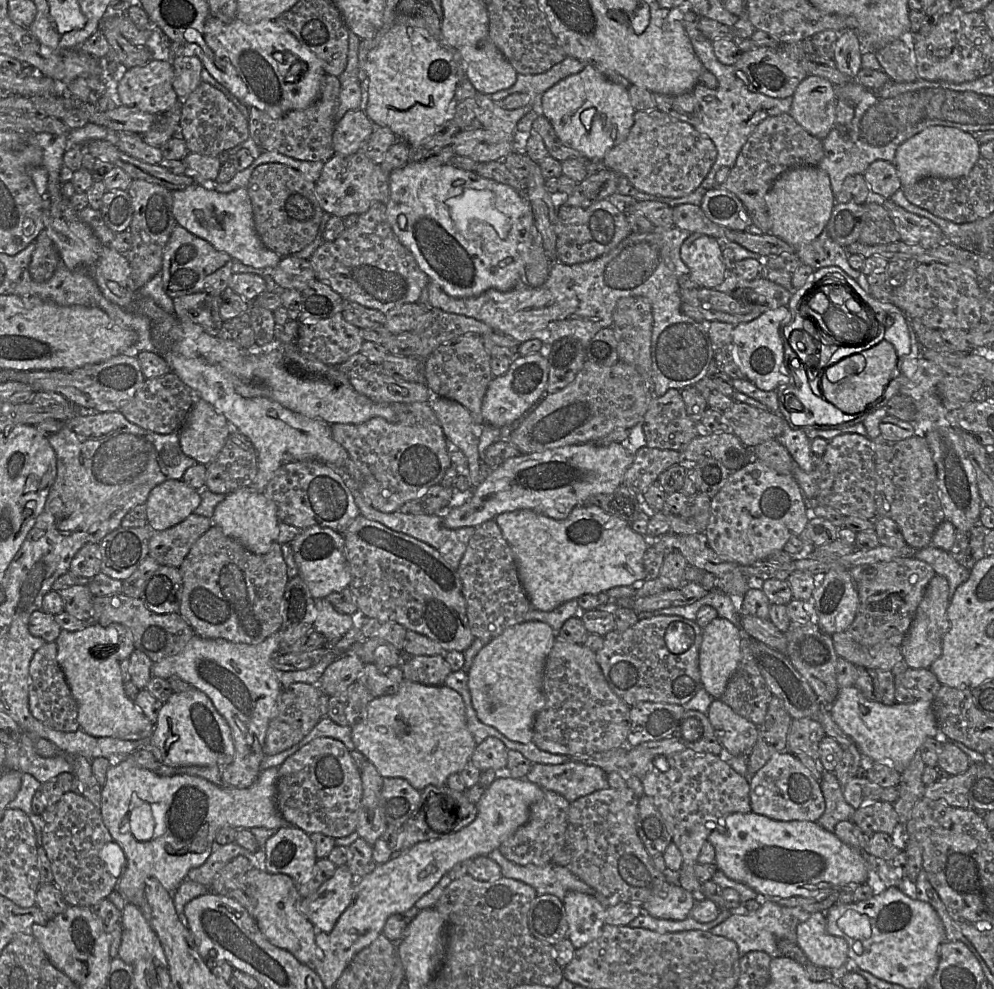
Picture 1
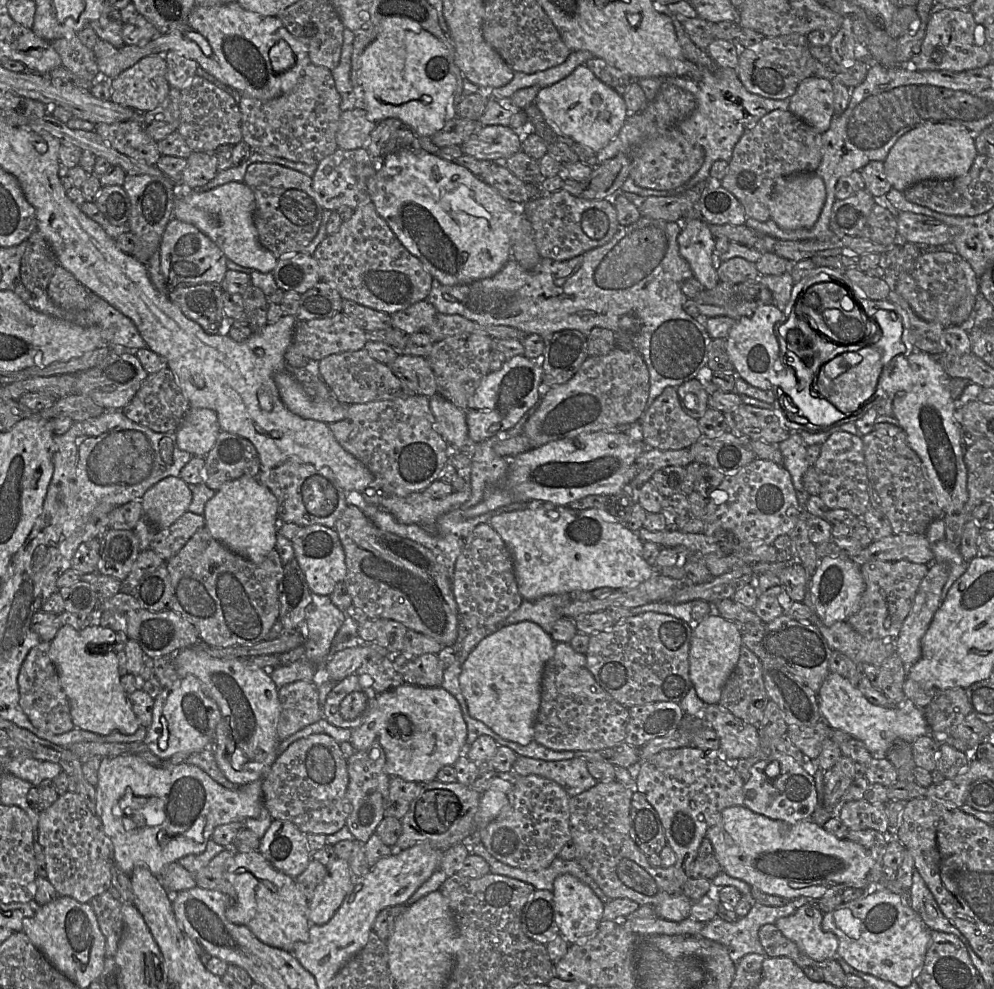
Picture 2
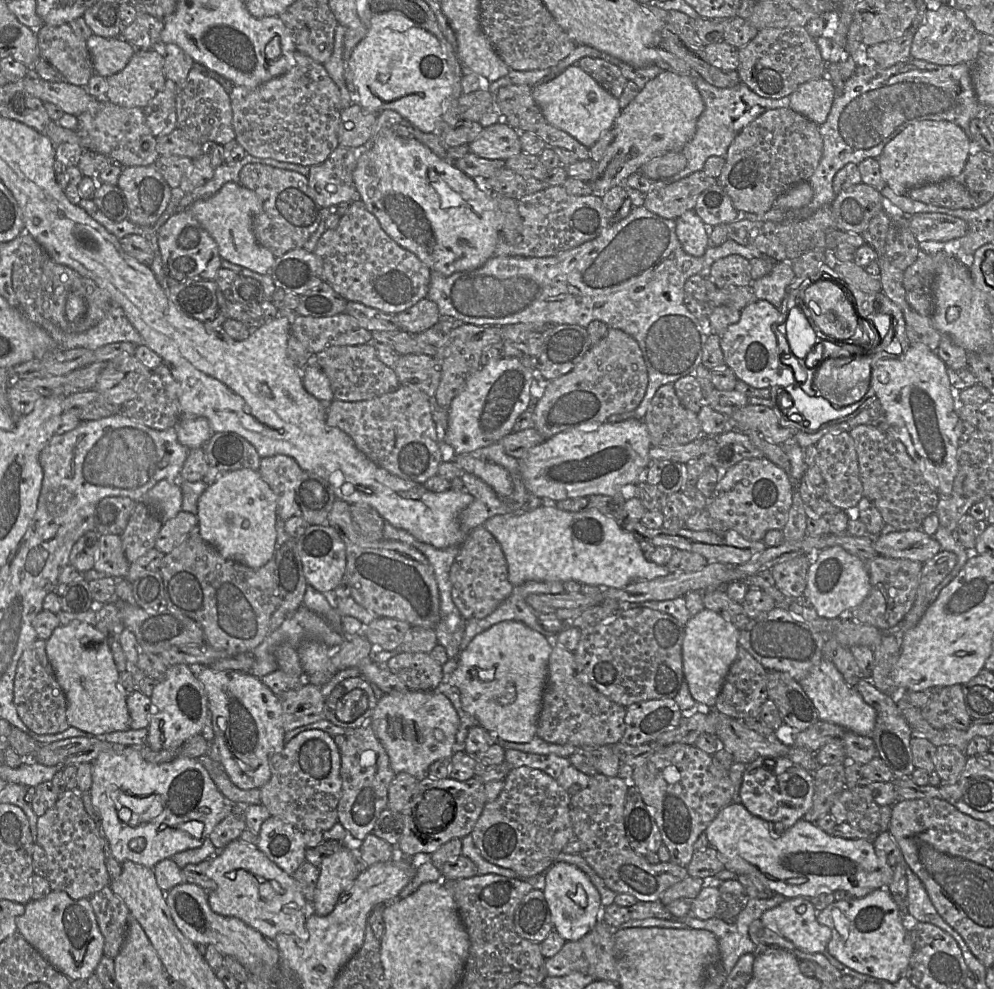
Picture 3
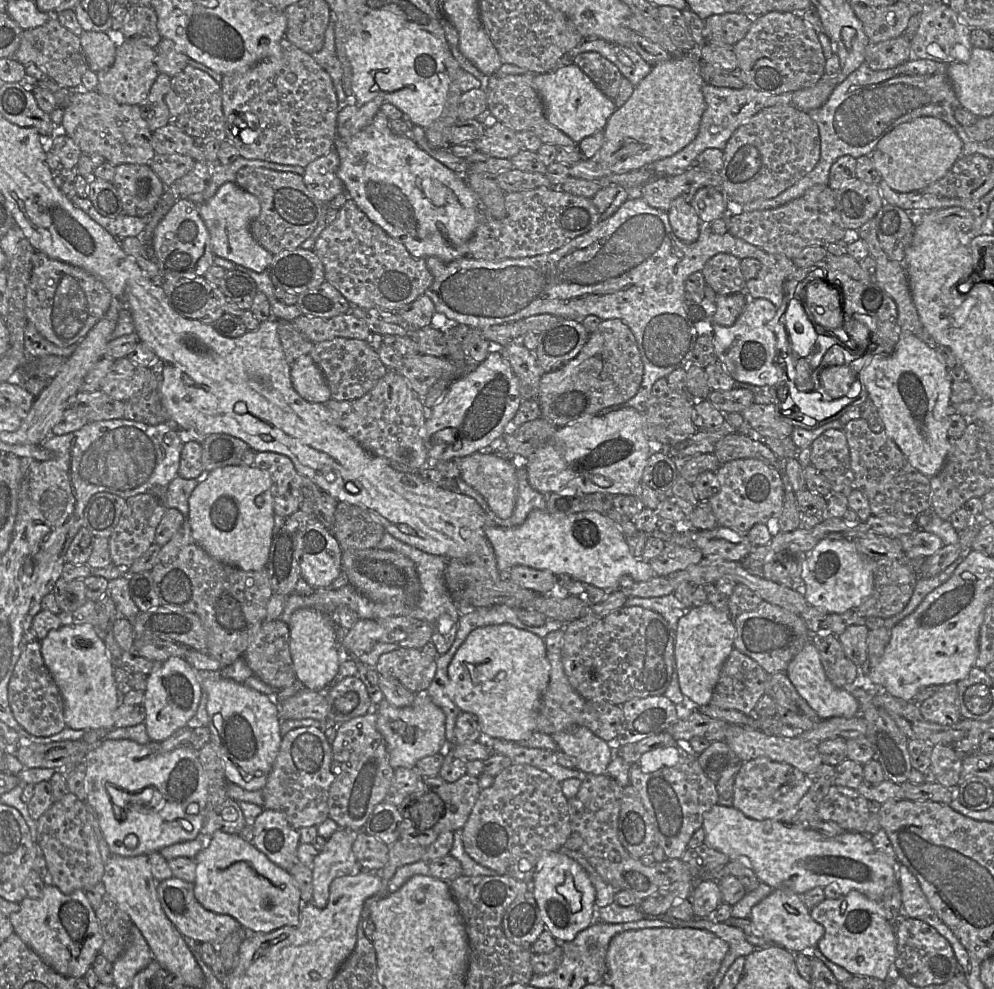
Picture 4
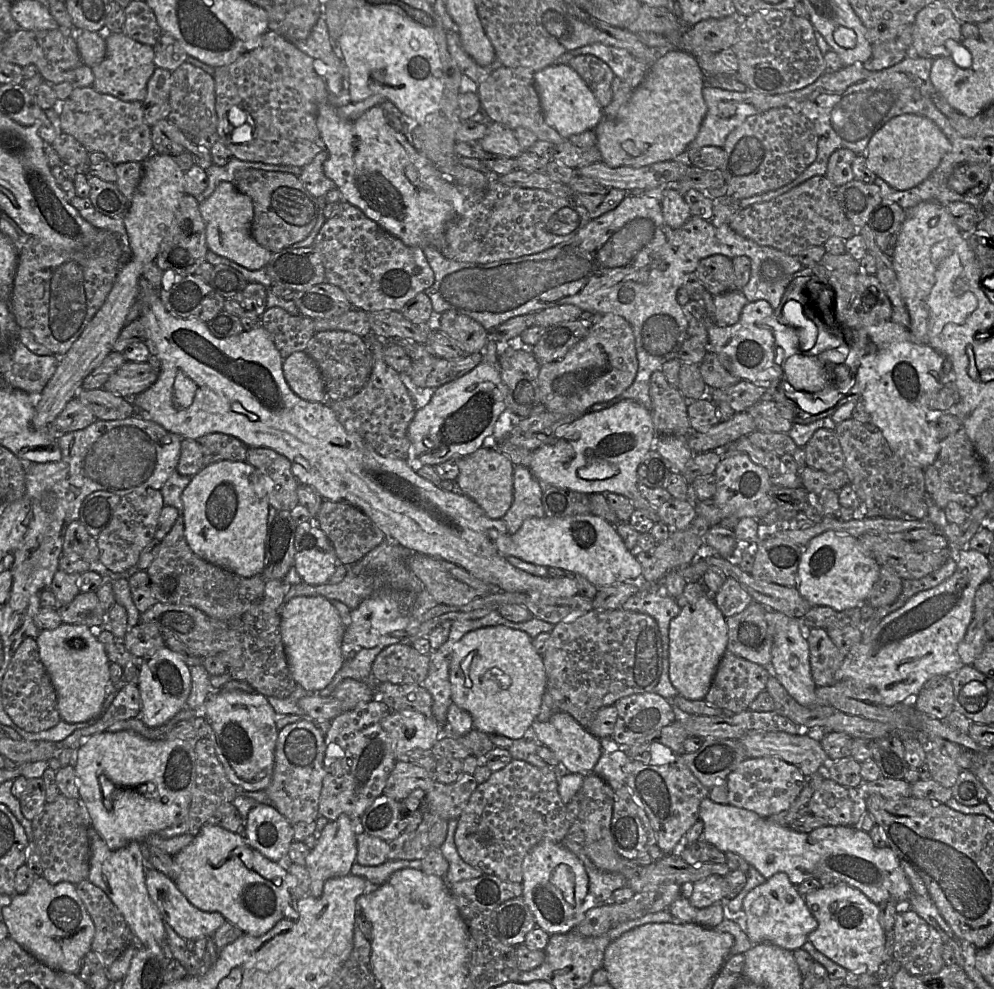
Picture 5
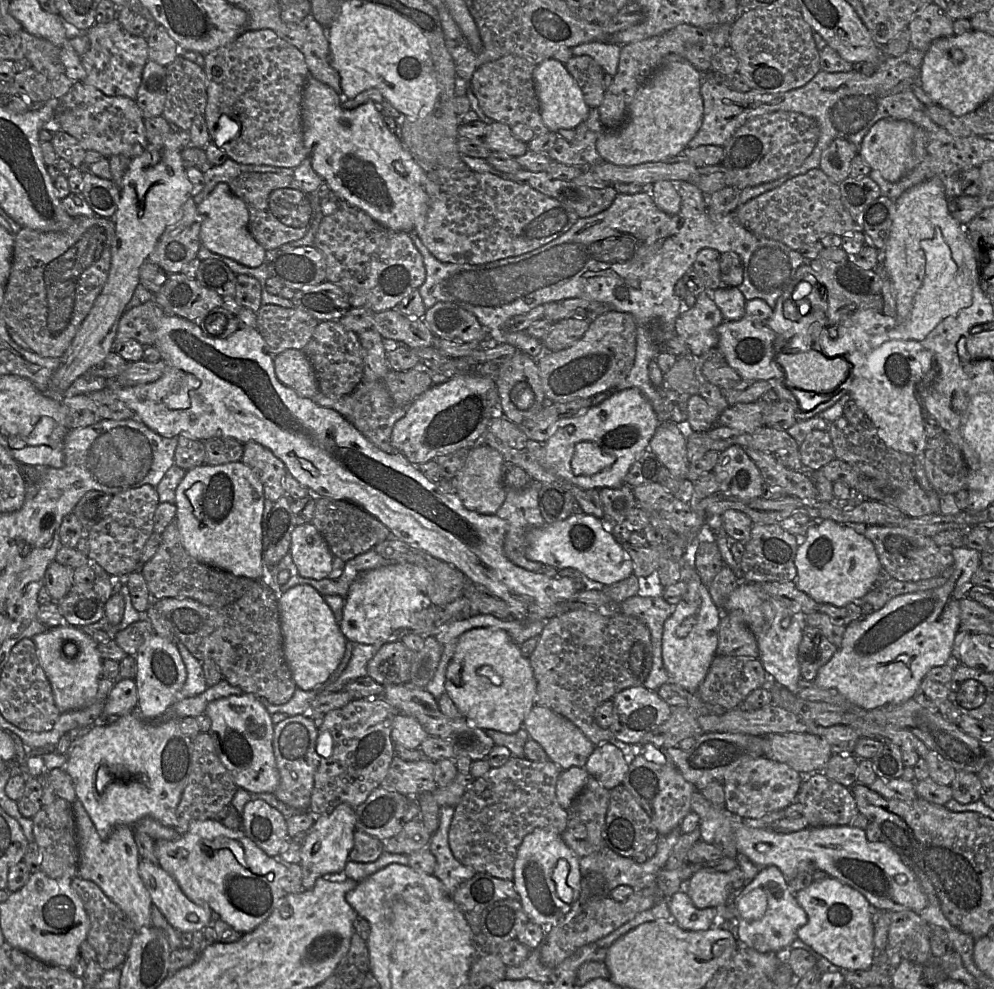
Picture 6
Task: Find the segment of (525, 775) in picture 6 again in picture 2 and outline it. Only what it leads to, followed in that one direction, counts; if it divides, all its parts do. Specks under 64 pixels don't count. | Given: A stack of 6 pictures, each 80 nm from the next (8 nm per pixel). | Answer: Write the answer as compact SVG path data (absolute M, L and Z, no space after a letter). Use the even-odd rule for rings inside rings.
M528 775L515 776L508 802L500 814L477 833L477 840L498 861L526 871L537 871L548 867L559 857L562 847L571 841L570 796L556 782L547 778Z

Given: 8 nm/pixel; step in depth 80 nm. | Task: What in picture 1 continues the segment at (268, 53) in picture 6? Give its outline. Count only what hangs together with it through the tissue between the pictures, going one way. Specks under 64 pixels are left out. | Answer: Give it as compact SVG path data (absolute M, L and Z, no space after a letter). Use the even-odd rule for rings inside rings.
M326 74L317 100L302 110L293 110L282 117L273 118L267 113L249 108L249 140L262 151L274 151L300 161L326 162L335 153L332 135L335 129L335 114L338 105L340 82L338 77Z

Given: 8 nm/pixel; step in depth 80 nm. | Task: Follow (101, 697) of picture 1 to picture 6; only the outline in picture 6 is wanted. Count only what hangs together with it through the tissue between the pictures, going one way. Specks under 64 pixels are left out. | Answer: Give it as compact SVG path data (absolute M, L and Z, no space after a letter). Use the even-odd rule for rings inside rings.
M61 624L32 638L36 645L39 664L48 678L56 706L60 713L79 710L89 706L96 698L98 684L102 678L102 661L92 636L80 627Z

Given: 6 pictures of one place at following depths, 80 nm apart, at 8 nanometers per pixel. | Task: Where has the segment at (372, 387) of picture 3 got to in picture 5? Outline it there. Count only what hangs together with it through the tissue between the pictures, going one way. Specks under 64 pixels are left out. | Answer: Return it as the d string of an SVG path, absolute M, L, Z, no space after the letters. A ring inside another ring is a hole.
M330 330L316 332L306 354L317 364L324 380L326 400L338 401L357 394L367 383L372 370L372 356L365 340L346 331Z

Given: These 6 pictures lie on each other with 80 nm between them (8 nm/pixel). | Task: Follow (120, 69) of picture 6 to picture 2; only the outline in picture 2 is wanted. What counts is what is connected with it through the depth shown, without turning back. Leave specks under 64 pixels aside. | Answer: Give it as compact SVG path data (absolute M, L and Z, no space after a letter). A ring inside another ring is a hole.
M145 56L109 81L111 101L139 113L154 110L169 94L166 73L161 56Z

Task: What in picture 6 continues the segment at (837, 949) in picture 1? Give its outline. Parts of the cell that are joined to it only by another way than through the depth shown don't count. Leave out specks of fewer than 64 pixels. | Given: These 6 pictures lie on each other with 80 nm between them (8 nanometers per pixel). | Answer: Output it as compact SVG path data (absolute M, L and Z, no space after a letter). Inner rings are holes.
M773 865L760 868L749 883L733 890L726 904L737 921L740 948L749 947L759 952L777 953L784 949L789 950L798 938L798 929L808 921L807 913L790 891L783 873Z

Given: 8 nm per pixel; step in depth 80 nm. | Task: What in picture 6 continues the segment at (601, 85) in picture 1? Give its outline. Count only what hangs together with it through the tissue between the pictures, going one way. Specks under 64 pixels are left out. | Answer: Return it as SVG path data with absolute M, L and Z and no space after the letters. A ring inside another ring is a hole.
M554 58L544 60L536 66L533 76L541 117L550 131L575 129L588 117L590 107L585 103L580 87L563 63Z

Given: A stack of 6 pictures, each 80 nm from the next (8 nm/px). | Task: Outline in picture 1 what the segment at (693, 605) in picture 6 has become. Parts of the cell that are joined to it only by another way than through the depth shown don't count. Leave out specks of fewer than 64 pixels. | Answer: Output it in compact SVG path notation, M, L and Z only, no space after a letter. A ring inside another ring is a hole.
M717 617L703 628L699 670L703 689L720 699L741 658L742 629Z

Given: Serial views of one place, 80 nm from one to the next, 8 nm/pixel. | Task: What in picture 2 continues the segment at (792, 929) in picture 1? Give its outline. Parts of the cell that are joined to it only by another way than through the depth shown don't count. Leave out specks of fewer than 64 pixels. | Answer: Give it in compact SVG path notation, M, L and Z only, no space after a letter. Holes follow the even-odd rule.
M798 897L792 899L790 903L783 906L769 906L759 902L753 902L753 906L746 916L739 918L735 922L728 922L721 918L714 918L705 924L705 927L700 931L698 937L704 937L726 946L729 951L729 956L735 964L749 953L765 955L765 950L761 945L758 936L760 928L765 924L775 924L779 918L794 914L799 907L807 904L807 901L811 899L813 898Z

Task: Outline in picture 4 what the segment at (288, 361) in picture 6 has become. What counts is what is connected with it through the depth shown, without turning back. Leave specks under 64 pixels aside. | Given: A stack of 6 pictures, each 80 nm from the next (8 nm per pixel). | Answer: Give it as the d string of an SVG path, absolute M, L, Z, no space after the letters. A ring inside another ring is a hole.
M309 355L300 356L291 364L290 376L294 390L307 402L325 404L331 399L326 380Z

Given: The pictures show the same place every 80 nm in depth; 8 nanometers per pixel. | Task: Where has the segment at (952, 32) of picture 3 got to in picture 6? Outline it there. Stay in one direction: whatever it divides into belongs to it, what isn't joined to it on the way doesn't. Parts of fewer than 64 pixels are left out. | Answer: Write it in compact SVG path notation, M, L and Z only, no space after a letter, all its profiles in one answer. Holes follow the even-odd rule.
M932 2L926 3L914 13L908 29L911 46L924 53L935 40L954 35L953 19Z

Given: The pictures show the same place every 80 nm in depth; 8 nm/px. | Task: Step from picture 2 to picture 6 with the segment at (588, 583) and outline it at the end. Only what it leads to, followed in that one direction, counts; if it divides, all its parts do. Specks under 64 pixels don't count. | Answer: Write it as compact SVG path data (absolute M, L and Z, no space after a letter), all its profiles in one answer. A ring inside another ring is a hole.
M585 513L532 529L527 535L525 556L531 561L540 562L558 570L576 569L589 580L606 586L627 579L634 571L631 557L616 540L603 519Z

